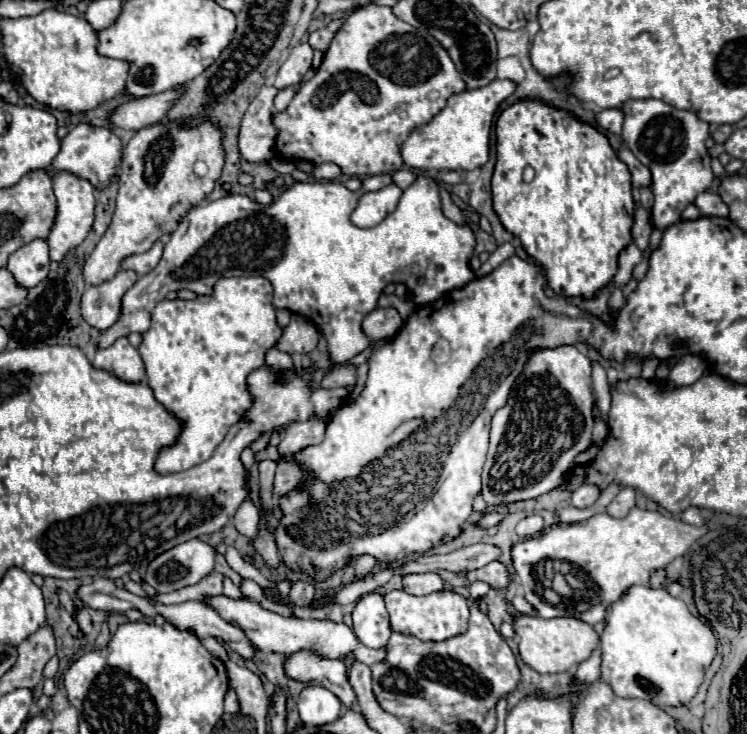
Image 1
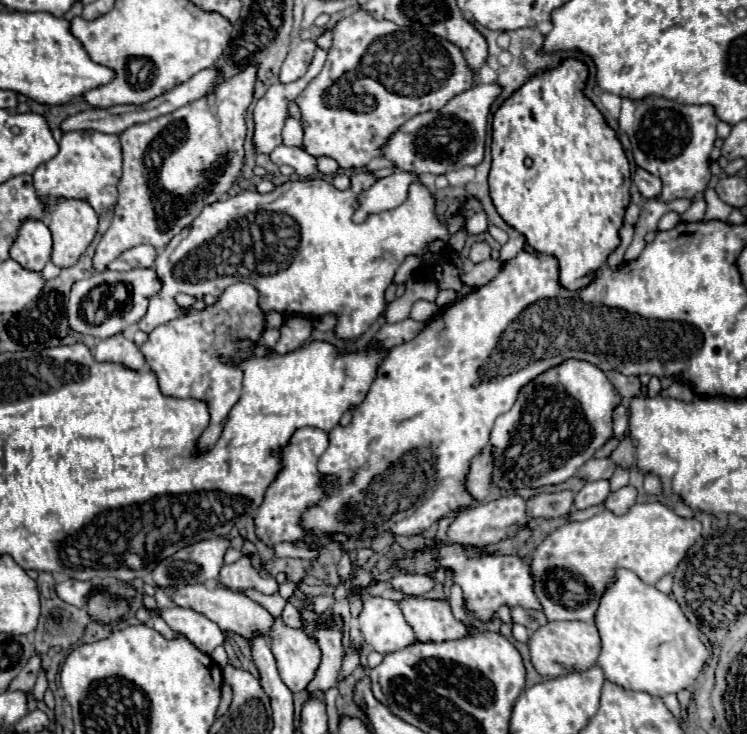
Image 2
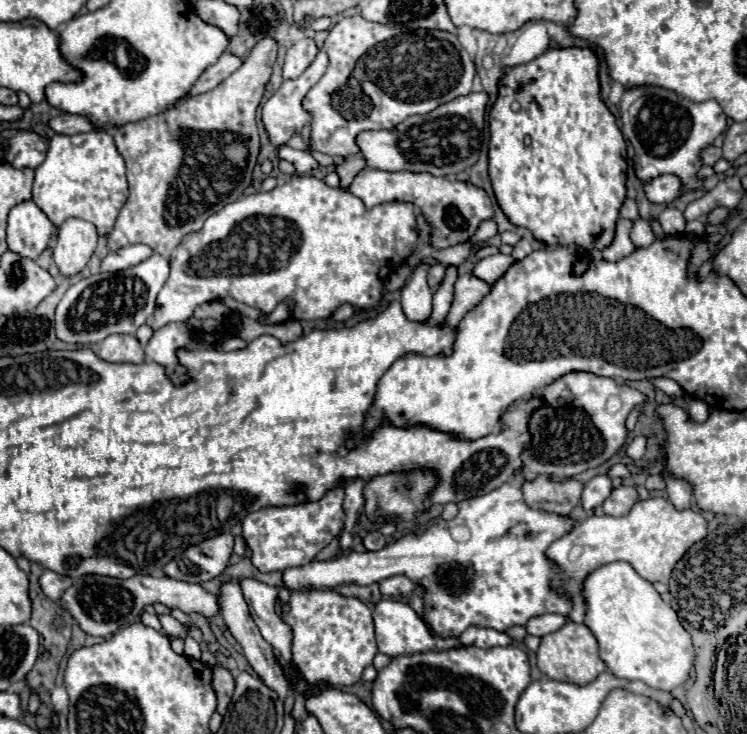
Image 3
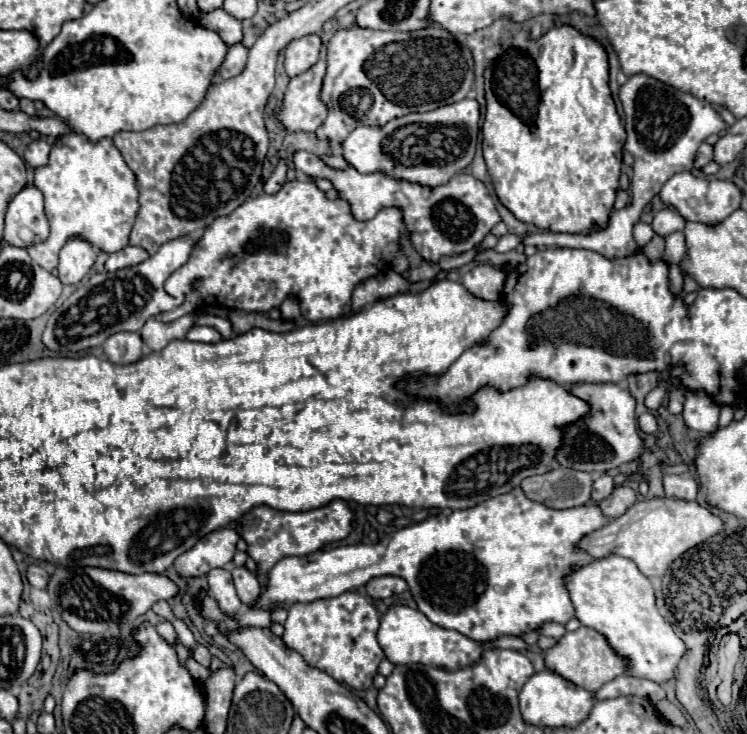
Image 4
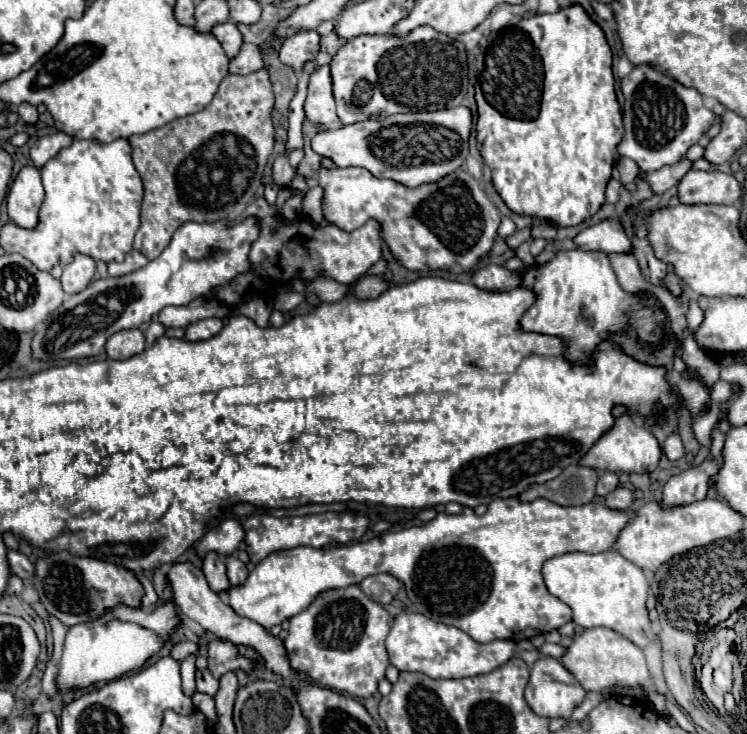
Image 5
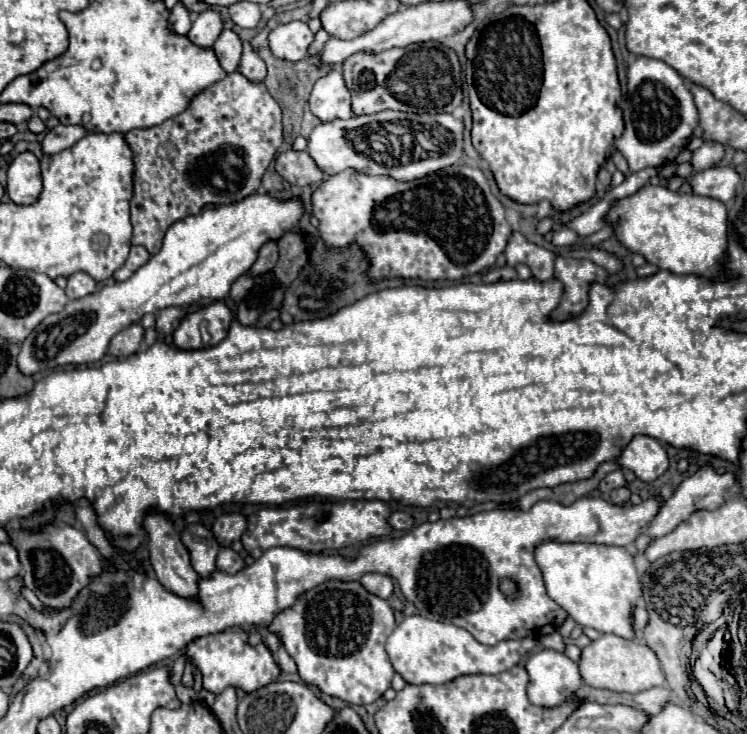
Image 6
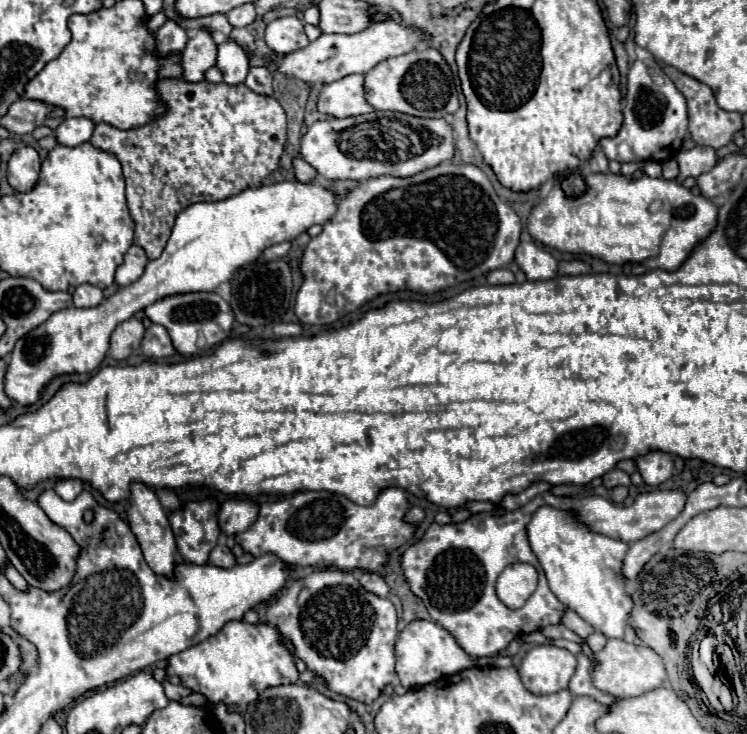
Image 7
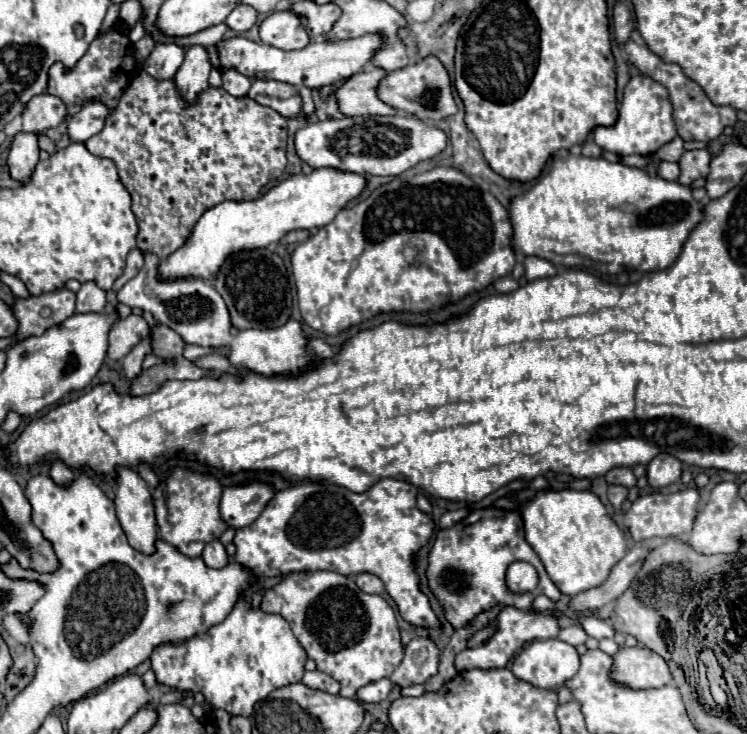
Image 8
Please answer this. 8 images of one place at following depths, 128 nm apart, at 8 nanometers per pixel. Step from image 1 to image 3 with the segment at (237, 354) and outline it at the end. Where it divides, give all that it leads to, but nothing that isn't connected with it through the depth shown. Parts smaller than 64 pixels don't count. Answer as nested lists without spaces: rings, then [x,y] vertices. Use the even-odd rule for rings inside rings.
[[[166,324],[164,328],[156,330],[150,342],[146,344],[146,358],[152,362],[158,362],[166,368],[168,376],[176,382],[184,382],[186,374],[184,368],[180,368],[176,360],[176,348],[180,346],[192,346],[192,340],[188,340],[190,330],[186,324]]]

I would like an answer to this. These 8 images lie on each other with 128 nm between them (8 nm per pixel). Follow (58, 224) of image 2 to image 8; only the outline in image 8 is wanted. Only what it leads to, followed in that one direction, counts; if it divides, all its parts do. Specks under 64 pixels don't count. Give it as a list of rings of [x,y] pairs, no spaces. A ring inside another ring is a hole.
[[[84,282],[78,290],[76,298],[76,312],[78,314],[90,314],[90,312],[104,312],[106,306],[106,292],[98,288],[94,282]]]

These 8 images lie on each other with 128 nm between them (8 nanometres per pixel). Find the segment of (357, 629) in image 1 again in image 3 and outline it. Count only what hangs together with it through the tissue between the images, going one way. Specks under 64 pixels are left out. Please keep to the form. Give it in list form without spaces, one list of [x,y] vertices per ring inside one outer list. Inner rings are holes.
[[[380,600],[374,608],[374,626],[376,626],[376,642],[378,650],[390,658],[394,656],[410,656],[420,652],[446,652],[452,648],[460,648],[458,638],[442,638],[432,634],[426,622],[404,602],[398,600]]]

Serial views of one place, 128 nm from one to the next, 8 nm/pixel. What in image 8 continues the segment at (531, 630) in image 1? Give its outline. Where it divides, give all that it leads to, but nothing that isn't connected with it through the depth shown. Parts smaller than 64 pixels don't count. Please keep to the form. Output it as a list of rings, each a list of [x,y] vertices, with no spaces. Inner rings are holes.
[[[620,648],[620,652],[614,654],[612,678],[636,690],[674,684],[666,660],[648,648]]]

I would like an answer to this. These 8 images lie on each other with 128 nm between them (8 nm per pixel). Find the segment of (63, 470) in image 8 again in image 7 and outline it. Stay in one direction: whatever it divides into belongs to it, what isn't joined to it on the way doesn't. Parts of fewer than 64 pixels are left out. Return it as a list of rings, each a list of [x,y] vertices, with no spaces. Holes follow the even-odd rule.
[[[58,478],[54,480],[54,492],[62,498],[62,500],[74,500],[80,492],[82,492],[82,482],[74,480],[74,478]]]

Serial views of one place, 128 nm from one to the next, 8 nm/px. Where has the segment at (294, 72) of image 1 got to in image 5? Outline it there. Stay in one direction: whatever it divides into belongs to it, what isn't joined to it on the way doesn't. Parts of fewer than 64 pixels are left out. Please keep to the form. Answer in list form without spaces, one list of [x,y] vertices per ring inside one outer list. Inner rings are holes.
[[[298,30],[292,36],[286,36],[280,46],[280,60],[292,66],[296,72],[302,70],[304,62],[314,60],[320,48],[320,36],[314,30]]]

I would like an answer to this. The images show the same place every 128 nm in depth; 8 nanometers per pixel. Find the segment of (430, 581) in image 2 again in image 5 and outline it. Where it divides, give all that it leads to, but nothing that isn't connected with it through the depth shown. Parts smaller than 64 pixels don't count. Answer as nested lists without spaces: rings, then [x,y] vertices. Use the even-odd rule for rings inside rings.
[[[374,574],[374,576],[364,578],[360,582],[360,588],[364,590],[368,598],[376,600],[378,604],[390,604],[390,600],[400,590],[400,580],[396,580],[390,574]]]

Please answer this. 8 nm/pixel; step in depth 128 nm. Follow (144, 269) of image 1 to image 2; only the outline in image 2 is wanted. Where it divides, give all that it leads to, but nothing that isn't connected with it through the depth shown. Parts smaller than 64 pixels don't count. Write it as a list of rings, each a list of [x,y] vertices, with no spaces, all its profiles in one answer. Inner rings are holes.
[[[134,246],[122,252],[114,262],[108,264],[110,270],[134,270],[134,268],[150,268],[154,264],[156,250],[152,246]]]

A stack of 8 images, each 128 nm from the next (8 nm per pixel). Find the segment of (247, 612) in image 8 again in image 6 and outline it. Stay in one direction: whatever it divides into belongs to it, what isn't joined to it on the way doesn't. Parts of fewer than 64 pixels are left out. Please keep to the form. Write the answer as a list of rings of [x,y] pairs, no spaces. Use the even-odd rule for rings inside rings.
[[[228,628],[218,634],[196,638],[186,646],[186,658],[192,662],[194,668],[200,670],[202,686],[214,696],[218,696],[228,686],[250,694],[280,678],[280,666],[274,654],[268,650],[264,642],[252,646],[248,642],[248,632],[244,628]]]

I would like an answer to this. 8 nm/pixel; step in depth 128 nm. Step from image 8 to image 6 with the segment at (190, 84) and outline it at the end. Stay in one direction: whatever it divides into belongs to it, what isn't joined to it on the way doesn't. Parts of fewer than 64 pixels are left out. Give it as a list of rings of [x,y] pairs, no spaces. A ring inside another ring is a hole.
[[[208,10],[208,12],[202,12],[194,20],[192,30],[188,32],[188,40],[200,48],[212,48],[212,44],[216,42],[216,38],[220,36],[222,30],[224,30],[224,22],[222,22],[220,14]]]

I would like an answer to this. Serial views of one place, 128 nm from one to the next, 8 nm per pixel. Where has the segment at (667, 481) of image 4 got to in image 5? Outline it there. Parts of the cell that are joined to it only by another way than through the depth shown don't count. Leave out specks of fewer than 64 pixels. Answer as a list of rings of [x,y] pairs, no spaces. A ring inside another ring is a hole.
[[[704,460],[700,466],[692,466],[680,472],[678,476],[672,476],[664,486],[662,504],[674,508],[674,506],[686,506],[704,500],[708,496],[712,478],[718,474],[718,470],[720,466],[708,468],[708,460]]]

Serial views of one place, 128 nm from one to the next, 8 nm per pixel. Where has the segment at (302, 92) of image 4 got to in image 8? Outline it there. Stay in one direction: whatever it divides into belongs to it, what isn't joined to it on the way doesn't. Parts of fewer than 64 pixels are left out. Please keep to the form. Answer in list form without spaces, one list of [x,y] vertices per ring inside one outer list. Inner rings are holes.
[[[378,68],[354,74],[340,92],[336,92],[340,112],[346,116],[394,116],[398,110],[378,98],[382,76],[386,76],[386,72]]]

